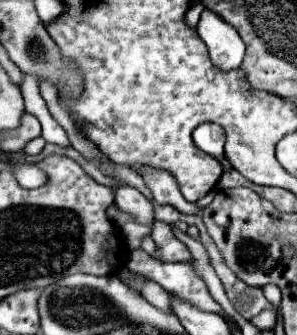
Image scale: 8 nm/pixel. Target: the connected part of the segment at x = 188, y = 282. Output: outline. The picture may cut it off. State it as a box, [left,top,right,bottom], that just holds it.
[127,250,225,317]

